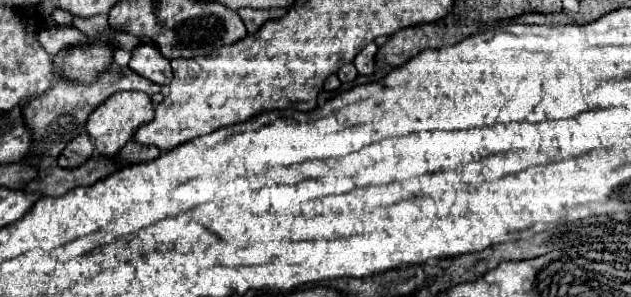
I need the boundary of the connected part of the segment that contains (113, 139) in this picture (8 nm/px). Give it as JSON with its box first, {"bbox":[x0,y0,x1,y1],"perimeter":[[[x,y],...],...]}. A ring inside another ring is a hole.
{"bbox":[87,92,155,158],"perimeter":[[[117,92],[115,96],[107,98],[95,112],[91,112],[87,120],[87,132],[95,140],[95,148],[99,154],[113,158],[127,142],[133,140],[135,132],[151,122],[155,116],[155,106],[145,92]]]}

